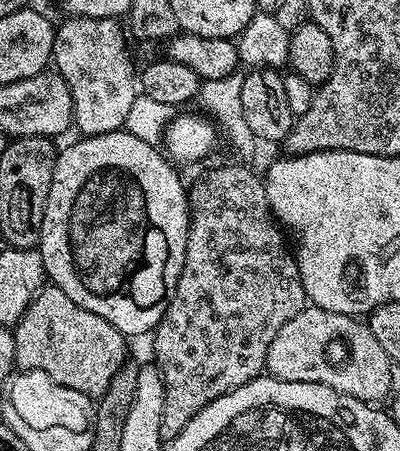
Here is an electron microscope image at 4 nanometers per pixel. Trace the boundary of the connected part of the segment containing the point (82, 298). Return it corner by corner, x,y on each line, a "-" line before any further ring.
117,131
97,137
81,136
79,140
57,152
56,165
52,169
50,195
44,200
42,231
38,248
42,255
47,280
62,291
66,291
66,295
70,295
70,299
74,299
78,307
86,307
86,311
94,311
94,315
102,315
102,319
106,319
106,323
113,325
119,333
129,338
136,337
139,333
151,334
156,324
162,319
170,299
176,293
176,284
182,275
190,220
188,189
180,182
180,177
176,174
177,166
157,146
142,143
138,135
130,135
127,131

